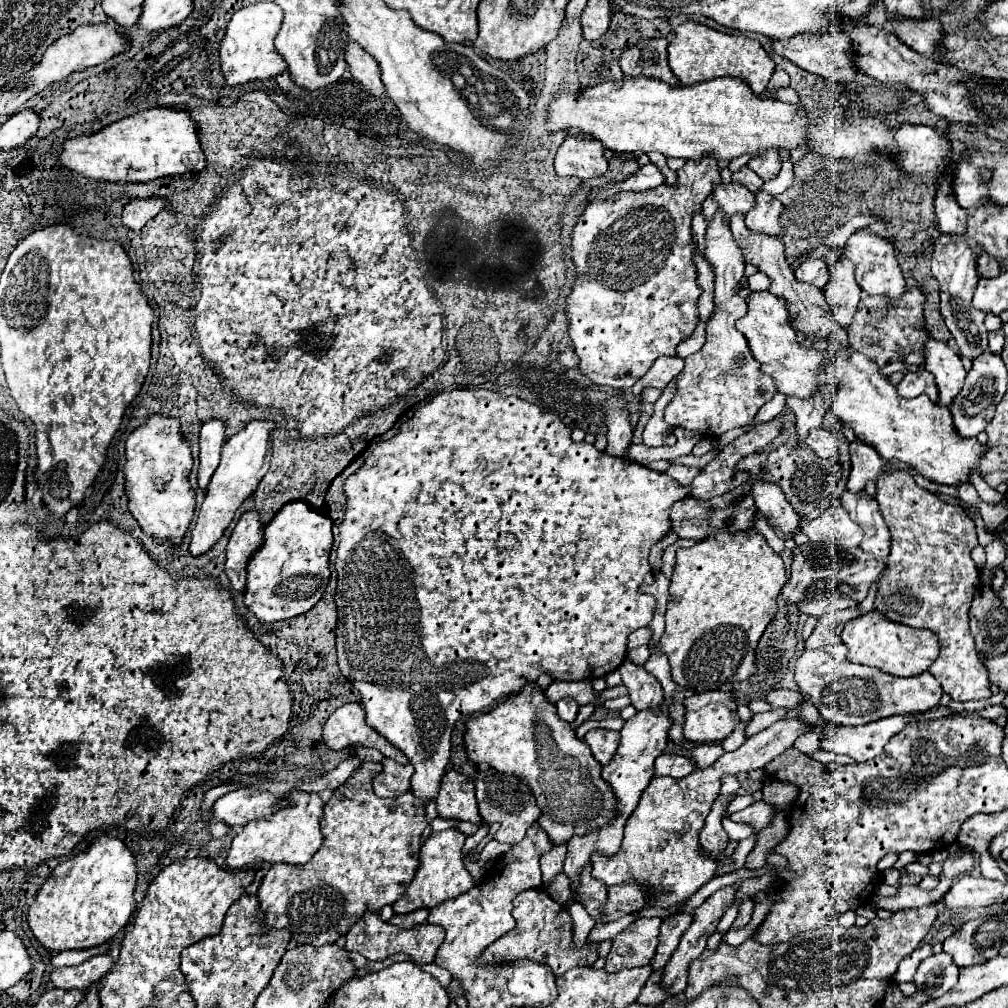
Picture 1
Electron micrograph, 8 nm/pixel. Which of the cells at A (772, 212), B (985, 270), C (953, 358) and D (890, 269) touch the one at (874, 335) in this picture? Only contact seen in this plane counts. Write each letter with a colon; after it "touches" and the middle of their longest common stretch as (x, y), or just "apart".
A: apart
B: apart
C: touches (922, 348)
D: touches (885, 297)

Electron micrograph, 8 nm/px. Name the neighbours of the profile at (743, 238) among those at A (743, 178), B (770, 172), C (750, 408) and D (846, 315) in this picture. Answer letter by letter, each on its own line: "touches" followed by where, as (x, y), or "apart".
A: apart
B: apart
C: touches (736, 244)
D: touches (829, 309)

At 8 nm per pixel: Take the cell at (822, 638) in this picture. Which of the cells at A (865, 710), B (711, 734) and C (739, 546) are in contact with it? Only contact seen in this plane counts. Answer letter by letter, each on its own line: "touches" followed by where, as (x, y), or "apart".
A: touches (823, 646)
B: apart
C: apart

